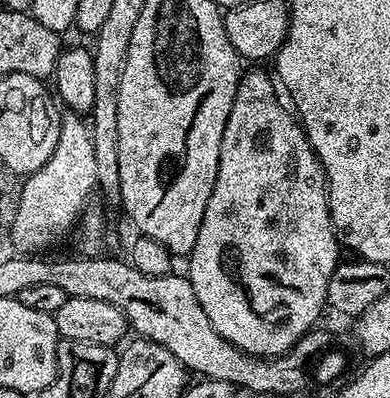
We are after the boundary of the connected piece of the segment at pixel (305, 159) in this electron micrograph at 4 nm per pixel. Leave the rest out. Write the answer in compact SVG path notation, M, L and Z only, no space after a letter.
M247 70L238 82L238 92L232 101L232 113L228 113L228 125L224 129L220 145L220 165L216 173L216 185L212 185L212 197L208 197L208 205L204 209L204 221L200 221L200 233L196 233L196 245L188 256L190 262L188 278L192 289L196 289L196 301L200 301L200 309L204 309L204 313L208 313L208 321L212 321L212 329L216 329L216 333L220 333L224 341L236 345L241 351L267 357L286 354L301 335L305 335L317 324L314 322L321 317L326 307L328 277L332 277L335 267L340 262L338 256L340 244L330 220L326 174L322 171L322 162L310 147L310 142L306 139L306 133L302 130L302 124L296 118L295 112L289 106L286 108L278 104L278 99L274 96L276 83L271 76L270 79L262 71Z

